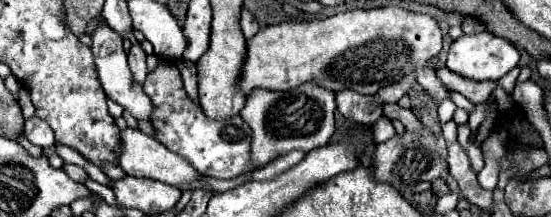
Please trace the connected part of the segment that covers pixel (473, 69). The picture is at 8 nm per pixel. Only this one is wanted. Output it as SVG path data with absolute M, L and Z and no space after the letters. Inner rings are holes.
M478 32L472 36L460 36L458 40L452 42L450 52L448 52L448 60L446 66L464 76L464 78L472 78L472 80L498 80L502 78L506 72L510 72L520 60L520 52L516 50L514 44L510 44L504 38L498 38L490 32Z

